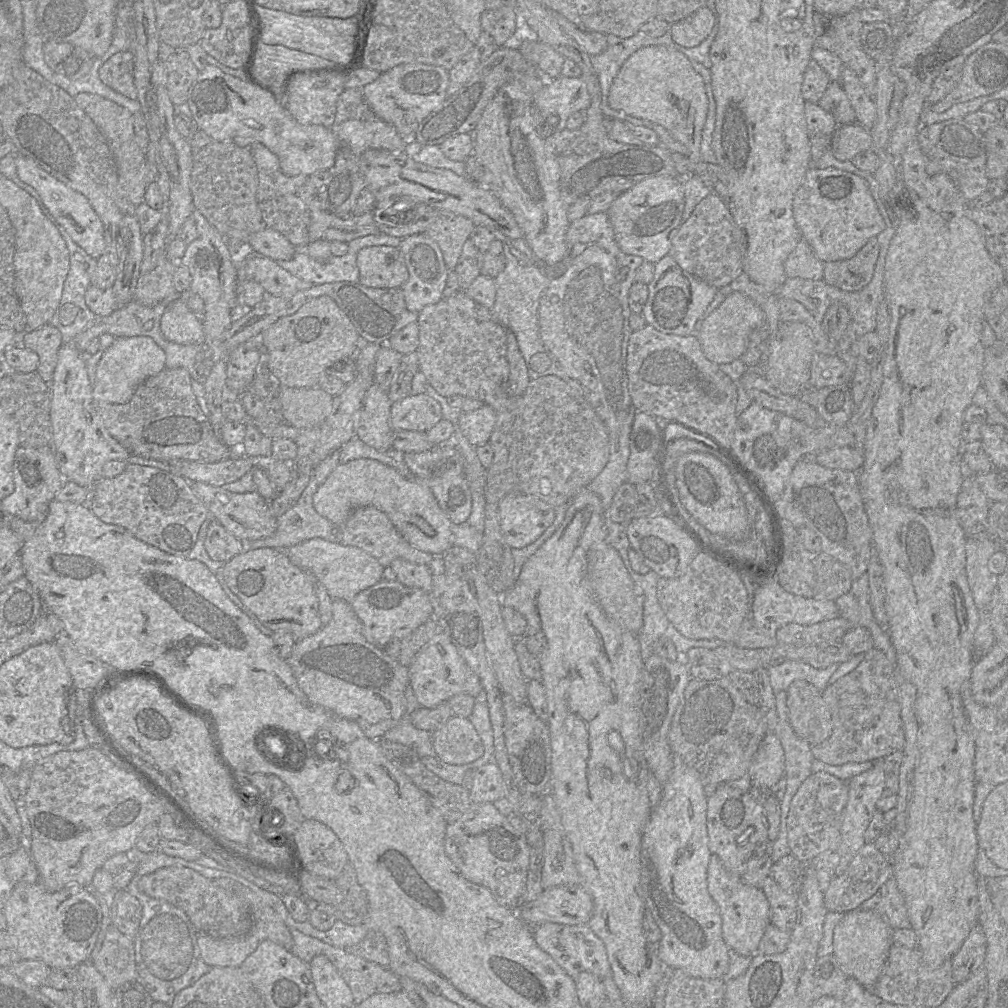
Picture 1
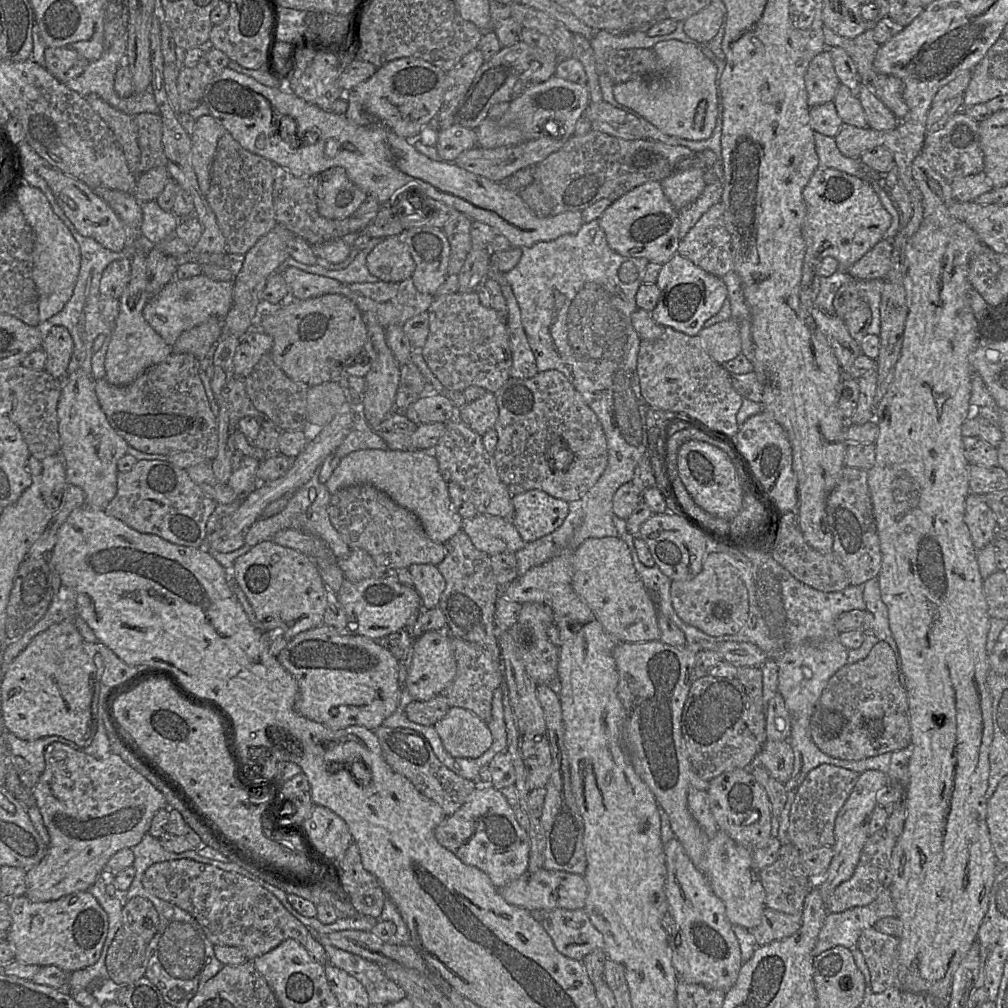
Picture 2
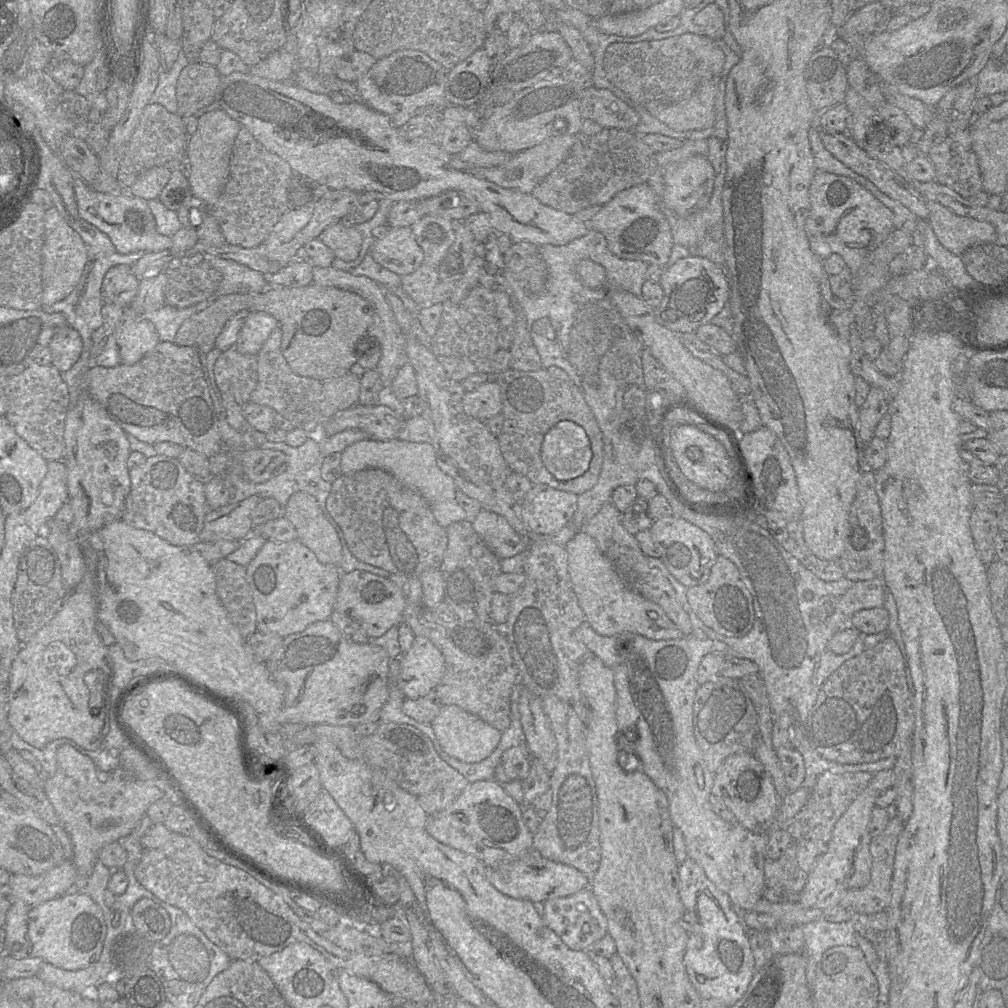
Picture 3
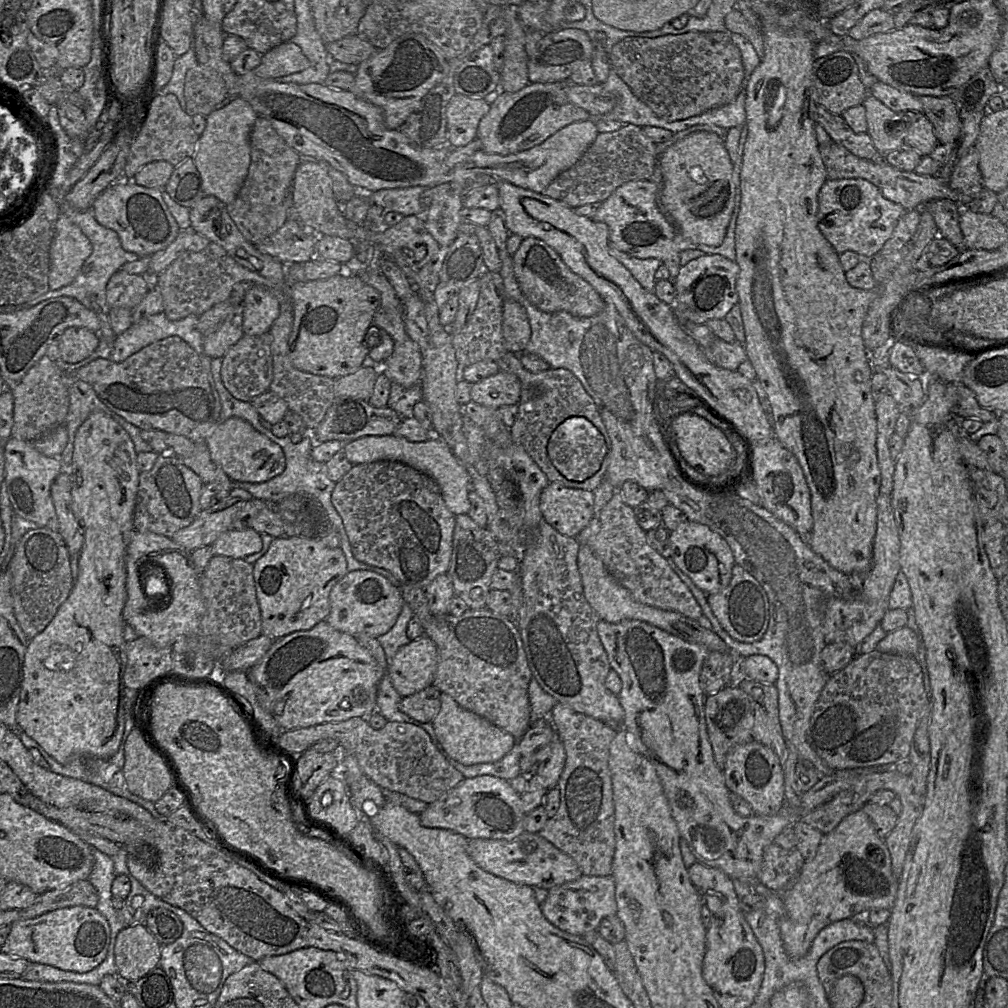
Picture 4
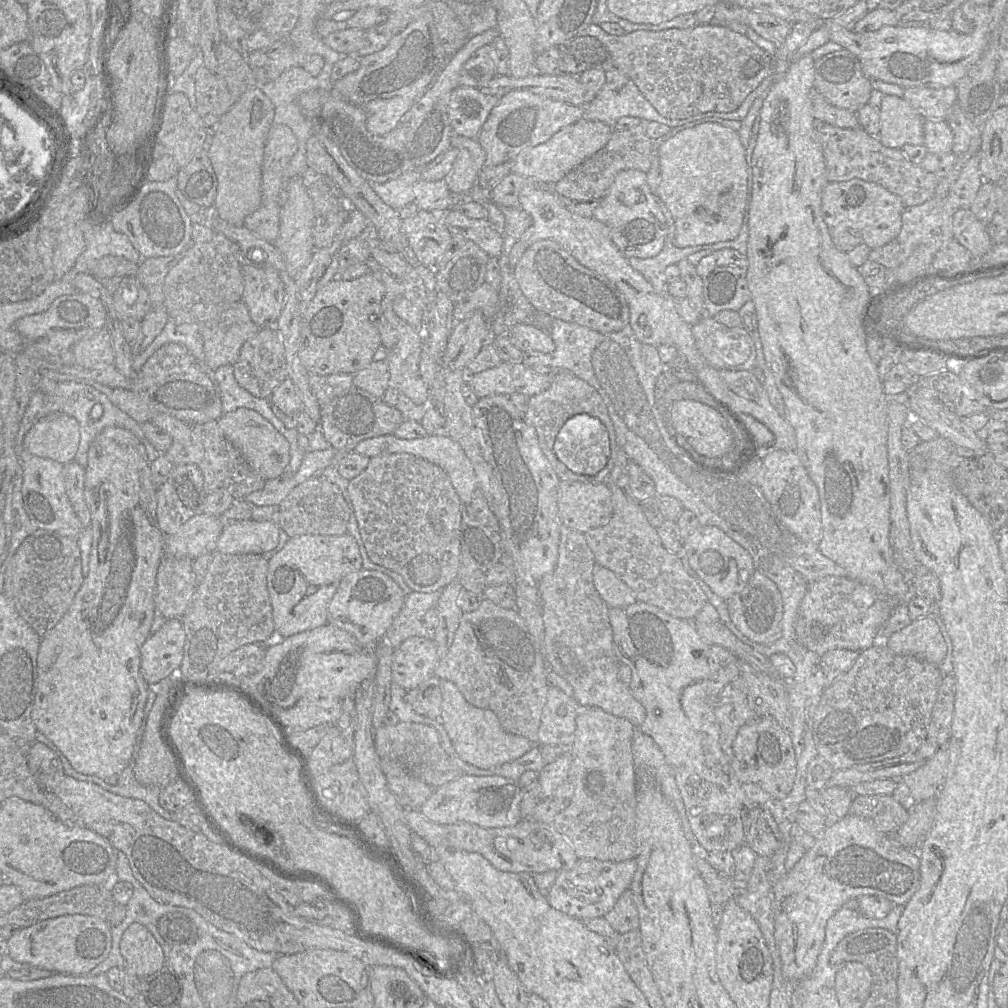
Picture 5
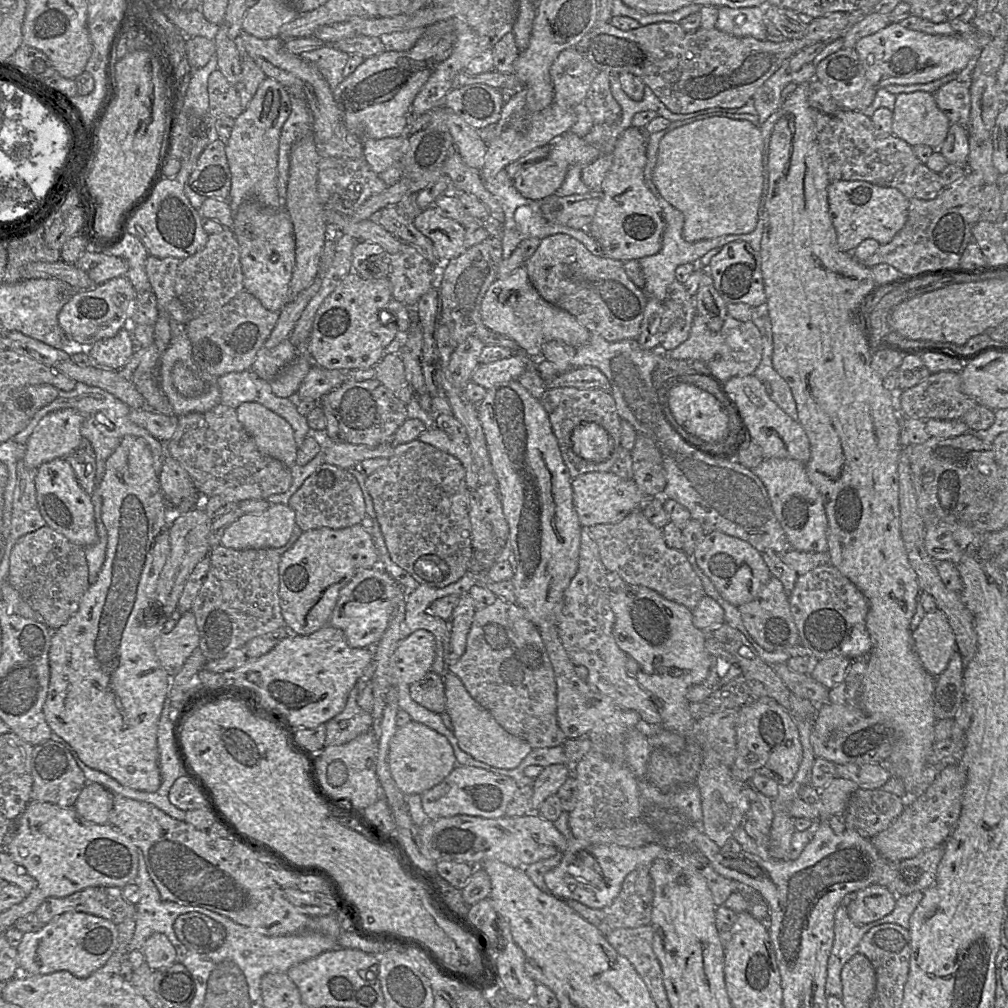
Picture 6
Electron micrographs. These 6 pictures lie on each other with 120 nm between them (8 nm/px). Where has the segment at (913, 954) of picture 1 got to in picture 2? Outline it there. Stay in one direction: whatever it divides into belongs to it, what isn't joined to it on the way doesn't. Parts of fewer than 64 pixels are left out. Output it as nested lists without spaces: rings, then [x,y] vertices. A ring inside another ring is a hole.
[[[875,927],[864,929],[857,945],[862,952],[870,973],[871,988],[874,993],[882,993],[890,987],[898,988],[898,947],[899,937],[880,933]]]

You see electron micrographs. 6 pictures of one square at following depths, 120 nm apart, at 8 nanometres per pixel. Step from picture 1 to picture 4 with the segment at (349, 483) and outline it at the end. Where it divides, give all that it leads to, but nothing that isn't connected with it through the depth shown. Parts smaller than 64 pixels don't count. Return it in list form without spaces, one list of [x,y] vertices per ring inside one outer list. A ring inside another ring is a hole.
[[[395,434],[365,436],[347,443],[343,451],[348,461],[353,465],[376,461],[397,461],[404,463],[436,481],[445,505],[452,514],[460,515],[468,514],[469,512],[470,502],[468,493],[471,490],[470,475],[441,437],[432,435],[424,442],[411,442]]]

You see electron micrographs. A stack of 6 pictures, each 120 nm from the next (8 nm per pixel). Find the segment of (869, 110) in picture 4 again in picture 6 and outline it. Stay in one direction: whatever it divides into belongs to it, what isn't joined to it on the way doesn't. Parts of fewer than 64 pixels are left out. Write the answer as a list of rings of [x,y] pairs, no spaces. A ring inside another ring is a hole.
[[[917,91],[896,95],[892,121],[892,135],[910,146],[927,145],[937,150],[945,141],[951,125],[947,116],[937,106],[932,93]]]

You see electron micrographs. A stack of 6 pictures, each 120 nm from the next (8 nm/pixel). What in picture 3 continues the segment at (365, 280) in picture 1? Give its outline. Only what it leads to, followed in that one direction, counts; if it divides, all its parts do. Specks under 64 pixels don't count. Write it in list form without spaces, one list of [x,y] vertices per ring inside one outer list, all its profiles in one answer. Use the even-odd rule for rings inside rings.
[[[411,227],[390,228],[388,233],[371,247],[374,260],[382,267],[403,277],[414,273],[424,264],[424,254],[418,245]]]

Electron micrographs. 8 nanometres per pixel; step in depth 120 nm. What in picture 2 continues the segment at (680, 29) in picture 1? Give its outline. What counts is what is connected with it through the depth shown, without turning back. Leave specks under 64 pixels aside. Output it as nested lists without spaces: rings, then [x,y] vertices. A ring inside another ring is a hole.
[[[709,4],[685,20],[685,34],[696,42],[707,44],[723,25],[724,13]]]

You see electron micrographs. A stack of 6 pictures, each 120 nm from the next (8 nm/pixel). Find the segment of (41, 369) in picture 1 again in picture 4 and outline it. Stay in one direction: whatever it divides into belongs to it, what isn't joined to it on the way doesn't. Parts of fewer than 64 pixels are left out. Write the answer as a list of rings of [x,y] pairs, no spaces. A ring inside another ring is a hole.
[[[69,327],[57,337],[60,359],[76,364],[88,358],[99,346],[99,333],[86,328]]]

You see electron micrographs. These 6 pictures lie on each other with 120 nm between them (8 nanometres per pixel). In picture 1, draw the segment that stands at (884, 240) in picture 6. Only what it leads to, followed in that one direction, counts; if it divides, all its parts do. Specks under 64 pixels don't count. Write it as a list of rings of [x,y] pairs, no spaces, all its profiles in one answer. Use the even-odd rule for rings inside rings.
[[[810,167],[793,197],[792,211],[804,240],[822,262],[852,258],[886,227],[868,182],[836,168]]]

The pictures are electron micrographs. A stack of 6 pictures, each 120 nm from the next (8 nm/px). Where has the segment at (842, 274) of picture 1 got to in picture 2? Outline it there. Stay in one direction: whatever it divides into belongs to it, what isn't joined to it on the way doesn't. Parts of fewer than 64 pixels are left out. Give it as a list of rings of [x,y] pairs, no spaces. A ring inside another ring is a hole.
[[[882,239],[846,271],[856,280],[883,279],[891,268],[893,240]]]

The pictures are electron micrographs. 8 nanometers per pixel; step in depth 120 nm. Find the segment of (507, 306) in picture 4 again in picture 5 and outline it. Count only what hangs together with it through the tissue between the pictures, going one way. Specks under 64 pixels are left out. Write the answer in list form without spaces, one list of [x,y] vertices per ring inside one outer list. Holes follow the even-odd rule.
[[[526,323],[515,324],[508,333],[511,342],[522,352],[552,353],[555,344],[547,330]]]

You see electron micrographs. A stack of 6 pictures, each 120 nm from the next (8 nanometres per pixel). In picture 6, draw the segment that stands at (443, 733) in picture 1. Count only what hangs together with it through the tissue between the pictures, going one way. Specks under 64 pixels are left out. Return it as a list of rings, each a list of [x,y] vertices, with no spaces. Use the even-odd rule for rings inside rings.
[[[454,674],[443,677],[446,698],[445,711],[453,724],[459,748],[475,760],[499,769],[513,770],[528,756],[532,748],[524,740],[506,732],[491,713],[476,702],[466,690],[462,681]]]

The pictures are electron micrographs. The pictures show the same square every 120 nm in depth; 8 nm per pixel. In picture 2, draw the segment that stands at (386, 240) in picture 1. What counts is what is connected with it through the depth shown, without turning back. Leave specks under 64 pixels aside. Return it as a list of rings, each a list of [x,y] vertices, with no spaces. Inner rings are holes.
[[[372,237],[366,243],[365,247],[355,256],[353,261],[346,268],[341,270],[329,270],[318,264],[306,265],[291,258],[286,261],[285,265],[298,268],[308,273],[335,279],[344,285],[378,282],[380,280],[370,274],[367,268],[366,257],[378,243],[384,240],[384,238],[385,237]]]

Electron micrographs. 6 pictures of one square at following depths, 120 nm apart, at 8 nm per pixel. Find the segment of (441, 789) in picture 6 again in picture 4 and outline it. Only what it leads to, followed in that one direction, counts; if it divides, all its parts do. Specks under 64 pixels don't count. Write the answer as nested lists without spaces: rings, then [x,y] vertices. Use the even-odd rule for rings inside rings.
[[[482,775],[465,778],[438,800],[428,804],[419,817],[421,825],[426,828],[451,830],[469,840],[480,838],[510,841],[525,831],[525,815],[520,794],[512,788],[510,781],[491,775]]]

